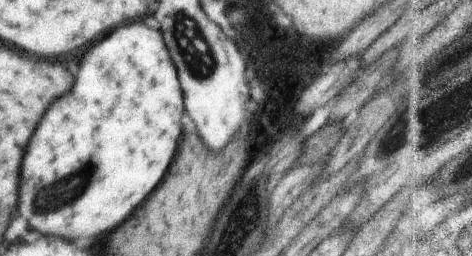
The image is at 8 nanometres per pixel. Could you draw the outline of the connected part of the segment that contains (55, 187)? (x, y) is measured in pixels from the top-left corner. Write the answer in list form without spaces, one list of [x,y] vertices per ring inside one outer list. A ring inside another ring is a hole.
[[[144,22],[116,28],[82,56],[76,86],[64,100],[58,98],[40,120],[24,156],[18,214],[28,218],[30,228],[42,234],[72,240],[98,238],[114,230],[150,196],[168,172],[182,138],[182,116],[184,92],[160,30],[152,30]]]

